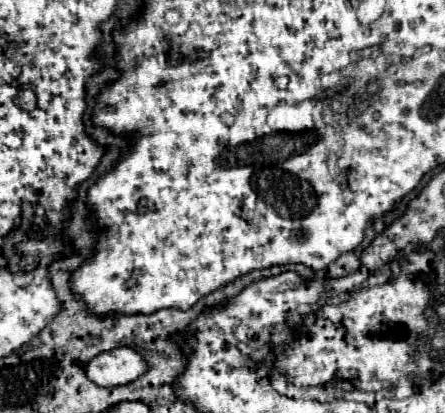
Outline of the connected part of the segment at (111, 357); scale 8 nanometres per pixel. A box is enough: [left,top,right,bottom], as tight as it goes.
[89,348,147,388]

